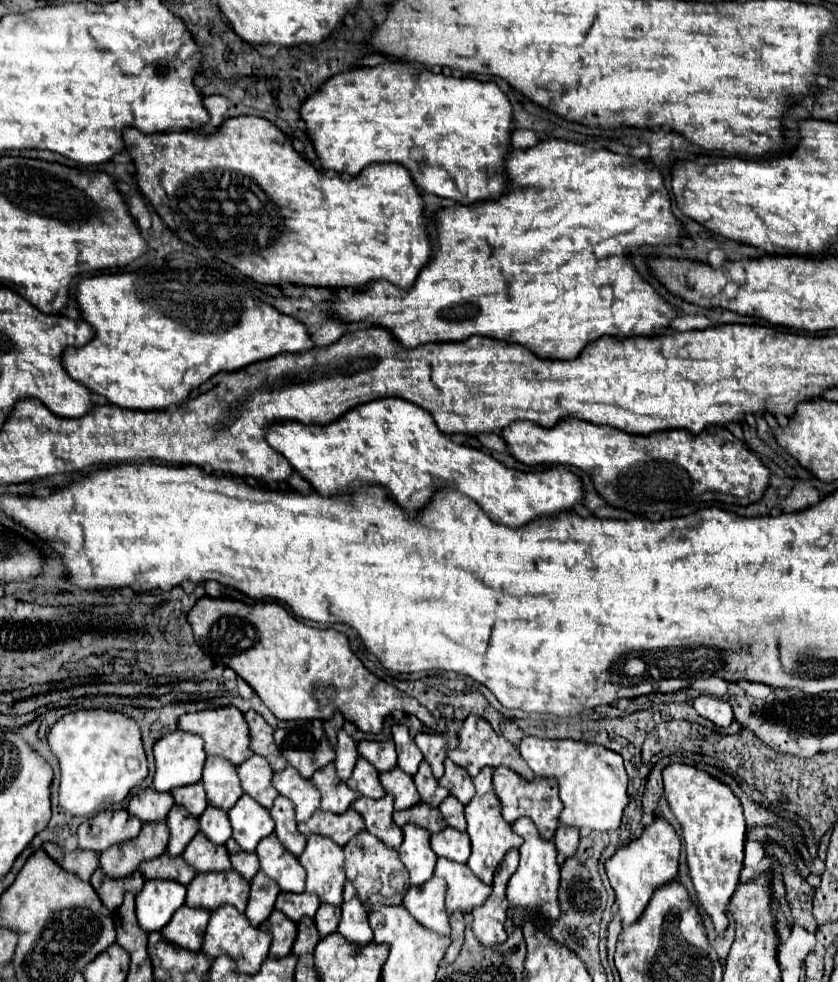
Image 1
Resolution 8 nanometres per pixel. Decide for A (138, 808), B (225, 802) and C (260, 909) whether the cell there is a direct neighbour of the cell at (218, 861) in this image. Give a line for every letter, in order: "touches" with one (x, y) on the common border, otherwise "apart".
A: apart
B: apart
C: apart

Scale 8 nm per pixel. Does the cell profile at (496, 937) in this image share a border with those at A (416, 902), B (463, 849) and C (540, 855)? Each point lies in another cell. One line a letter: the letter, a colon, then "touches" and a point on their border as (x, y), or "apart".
A: apart
B: apart
C: touches (510, 878)

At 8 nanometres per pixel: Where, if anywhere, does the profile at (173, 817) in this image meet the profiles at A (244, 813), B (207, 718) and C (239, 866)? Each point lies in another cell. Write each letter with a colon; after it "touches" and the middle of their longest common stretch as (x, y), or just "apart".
A: apart
B: apart
C: apart

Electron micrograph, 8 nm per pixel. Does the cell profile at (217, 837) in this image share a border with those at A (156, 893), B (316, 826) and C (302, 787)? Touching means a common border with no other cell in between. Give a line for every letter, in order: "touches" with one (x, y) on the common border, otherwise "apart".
A: apart
B: apart
C: apart

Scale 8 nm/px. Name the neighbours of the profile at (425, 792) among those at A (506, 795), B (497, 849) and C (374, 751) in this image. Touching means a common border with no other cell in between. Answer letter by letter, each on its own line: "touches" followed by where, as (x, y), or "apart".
A: apart
B: apart
C: apart

